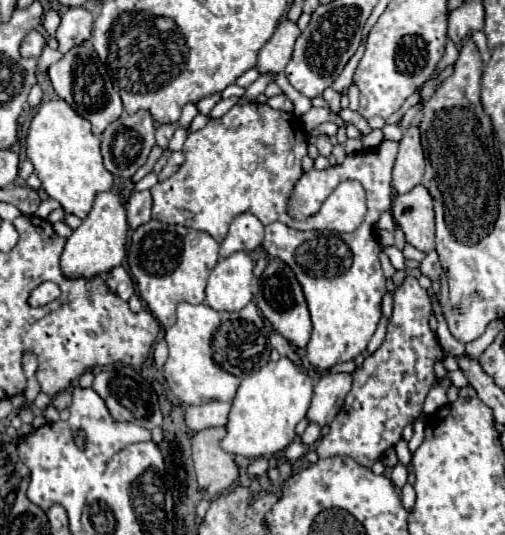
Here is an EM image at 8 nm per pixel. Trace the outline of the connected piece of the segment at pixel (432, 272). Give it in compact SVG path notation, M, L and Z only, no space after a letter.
M432 250L426 254L426 258L422 260L420 264L420 272L424 276L428 276L430 280L440 280L440 272L442 272L442 266L440 266L440 260L438 260L438 254Z

